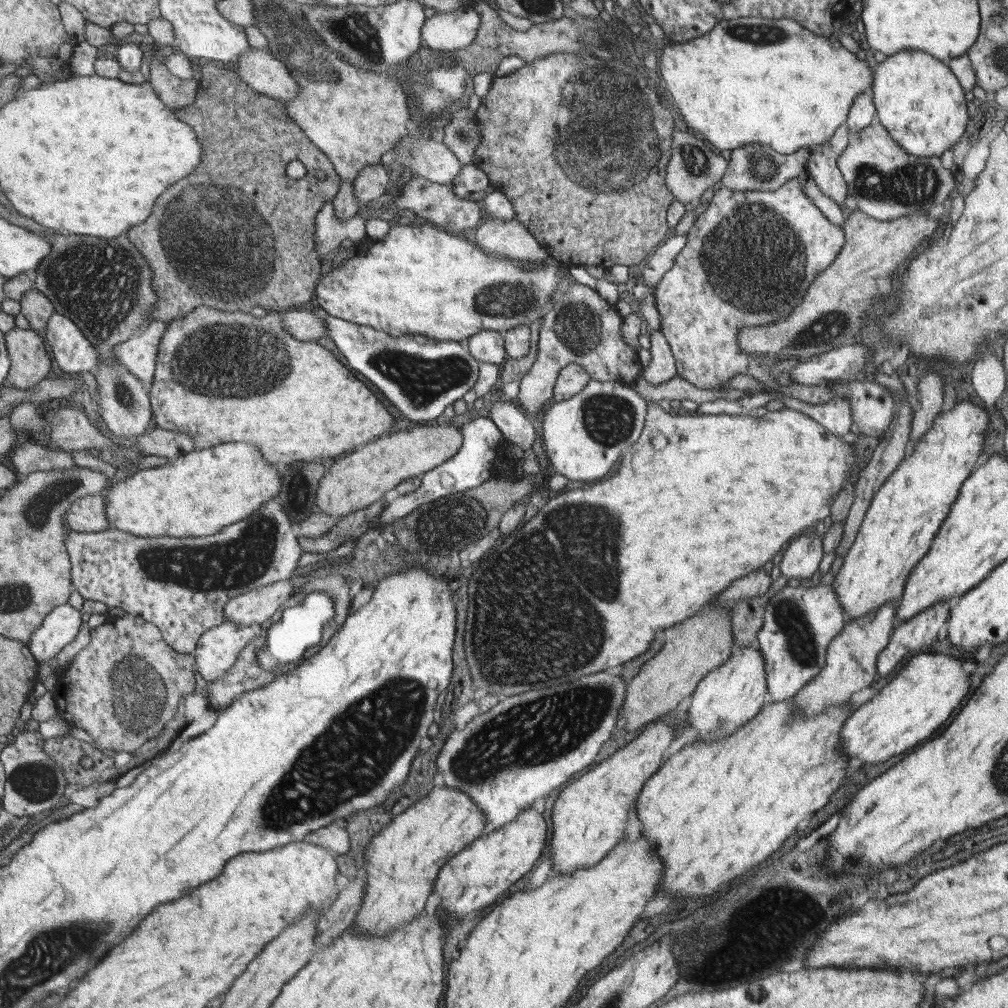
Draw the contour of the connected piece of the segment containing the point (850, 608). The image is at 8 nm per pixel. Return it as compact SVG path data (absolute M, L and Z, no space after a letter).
M970 401L958 402L946 413L939 412L932 428L911 446L896 471L880 486L866 511L854 544L843 557L843 564L834 577L834 591L846 619L854 620L882 608L889 600L897 602L901 599L908 575L929 551L936 533L952 510L951 504L956 500L962 484L971 476L982 452L984 436L988 432L986 426L988 413Z

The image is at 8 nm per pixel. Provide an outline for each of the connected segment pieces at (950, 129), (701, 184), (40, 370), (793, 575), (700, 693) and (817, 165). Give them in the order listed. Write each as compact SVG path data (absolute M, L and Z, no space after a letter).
M900 51L874 68L872 90L879 122L908 154L942 156L958 144L966 124L968 109L965 90L947 62L923 51Z
M674 129L674 142L672 146L672 158L669 160L665 183L673 195L684 204L698 203L698 198L710 190L716 188L716 182L721 182L726 172L726 160L712 152L710 144L704 146L702 138L688 131Z
M15 326L5 333L5 340L9 356L13 362L13 368L11 368L9 380L7 380L8 385L24 390L34 388L41 380L46 378L52 368L52 360L50 360L50 354L48 354L42 335L39 336L32 328L19 329Z
M814 534L800 536L787 545L785 555L780 563L783 577L790 582L801 582L810 579L824 558L822 539Z
M756 643L740 646L738 652L701 680L691 695L690 707L687 710L686 724L696 732L695 740L715 742L723 736L730 736L762 711L767 679L764 661Z
M846 123L839 126L828 142L813 149L805 165L807 175L815 180L818 188L840 206L844 206L844 199L849 195L849 185L838 168L837 160L849 145L849 136Z

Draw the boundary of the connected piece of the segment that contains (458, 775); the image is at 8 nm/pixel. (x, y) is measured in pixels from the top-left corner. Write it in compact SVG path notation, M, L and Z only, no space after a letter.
M602 671L582 676L570 682L540 690L523 691L504 697L488 712L476 715L462 730L452 732L436 760L444 784L465 792L481 809L486 819L486 831L507 826L523 810L540 798L548 798L552 790L568 782L568 776L582 772L594 762L602 744L610 738L620 708L624 706L627 684L621 676Z

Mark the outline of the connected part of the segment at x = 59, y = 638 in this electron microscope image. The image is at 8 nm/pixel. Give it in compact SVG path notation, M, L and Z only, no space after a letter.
M68 603L59 605L35 630L27 649L38 662L52 660L66 644L76 638L82 626L82 612Z

